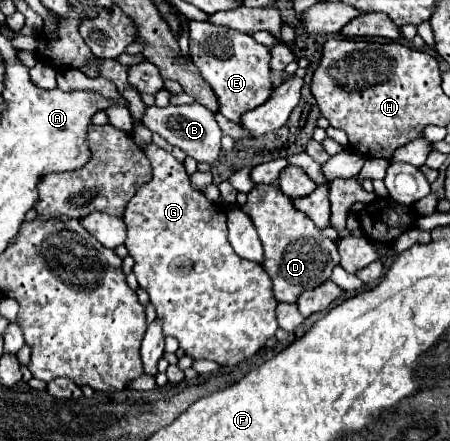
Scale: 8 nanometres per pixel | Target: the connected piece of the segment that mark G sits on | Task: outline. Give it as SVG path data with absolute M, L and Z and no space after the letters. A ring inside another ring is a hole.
M153 142L141 148L153 168L153 178L147 186L141 186L125 208L127 240L125 248L135 260L133 274L139 286L149 294L151 304L157 312L157 320L163 324L163 336L177 338L179 346L193 360L213 360L221 366L235 366L245 358L251 358L265 342L275 336L277 300L273 296L273 286L269 274L261 264L243 260L235 254L227 240L227 214L221 206L207 202L203 192L191 188L185 166L155 146Z

